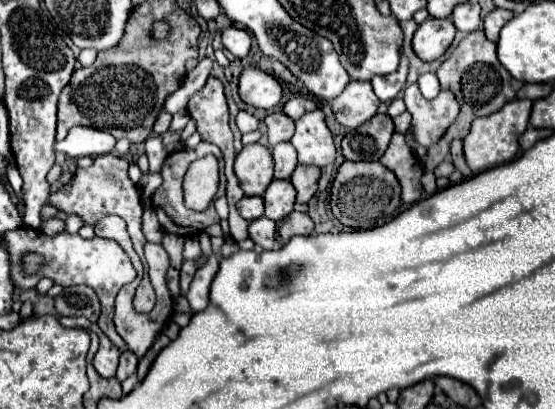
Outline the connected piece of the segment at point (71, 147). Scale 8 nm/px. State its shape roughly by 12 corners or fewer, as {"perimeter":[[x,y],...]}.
{"perimeter":[[73,127],[55,151],[69,157],[105,155],[115,137],[93,127]]}

